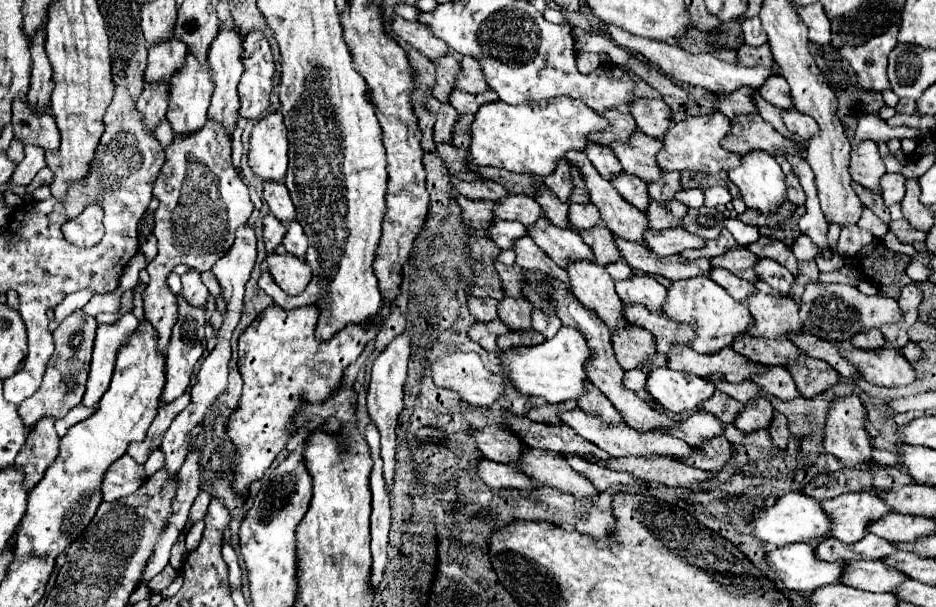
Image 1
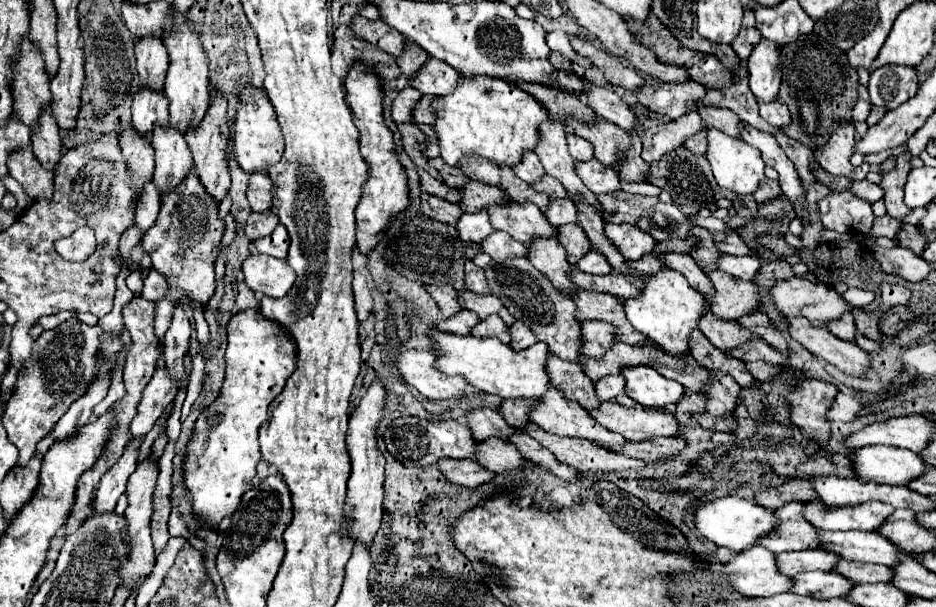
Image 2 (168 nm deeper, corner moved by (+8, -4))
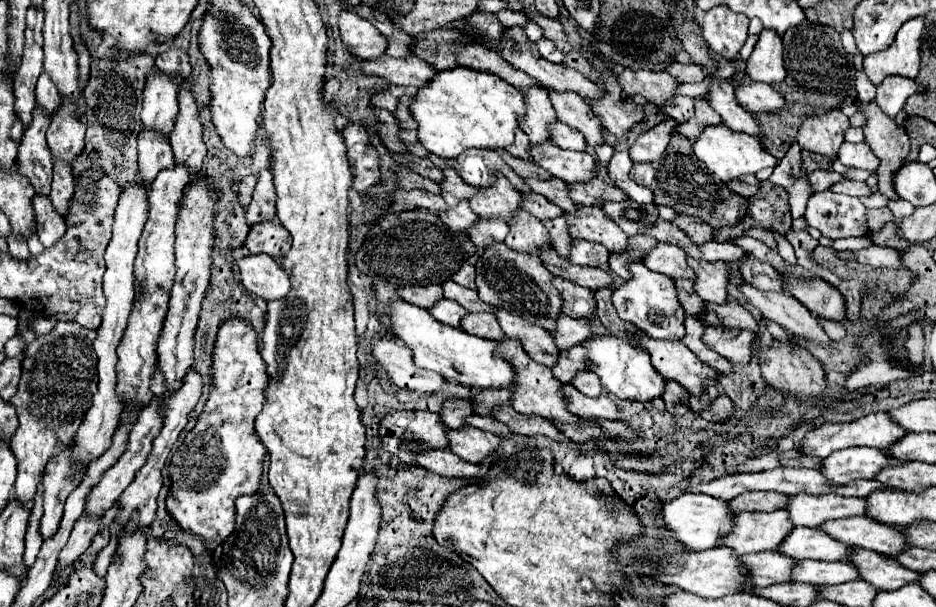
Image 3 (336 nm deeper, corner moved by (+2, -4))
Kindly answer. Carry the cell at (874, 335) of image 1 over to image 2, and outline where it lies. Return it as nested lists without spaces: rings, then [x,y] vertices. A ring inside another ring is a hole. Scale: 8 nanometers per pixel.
[[[845,314],[843,318],[839,320],[833,320],[829,326],[829,332],[833,332],[837,338],[841,340],[847,340],[847,342],[855,342],[855,320],[853,320],[853,314]]]

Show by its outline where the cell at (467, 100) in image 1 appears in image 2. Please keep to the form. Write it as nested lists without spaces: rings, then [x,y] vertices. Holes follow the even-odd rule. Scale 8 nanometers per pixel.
[[[423,95],[423,98],[417,102],[413,110],[413,122],[415,122],[416,125],[435,124],[437,114],[435,114],[435,110],[431,108],[431,102],[433,102],[435,98],[437,98],[437,96]]]

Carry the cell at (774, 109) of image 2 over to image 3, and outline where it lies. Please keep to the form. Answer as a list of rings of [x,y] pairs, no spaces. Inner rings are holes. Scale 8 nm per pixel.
[[[747,76],[741,80],[741,84],[735,84],[735,96],[737,102],[753,114],[773,112],[783,106],[783,98],[769,84],[757,84]]]

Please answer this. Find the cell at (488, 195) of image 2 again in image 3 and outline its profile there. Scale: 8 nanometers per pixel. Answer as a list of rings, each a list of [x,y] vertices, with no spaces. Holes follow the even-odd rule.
[[[445,168],[443,170],[443,176],[445,176],[443,182],[439,182],[439,186],[441,186],[441,192],[439,194],[447,202],[449,208],[455,208],[459,200],[471,198],[477,192],[477,188],[465,184],[461,180],[461,176],[457,176],[457,172],[453,172],[453,168]]]

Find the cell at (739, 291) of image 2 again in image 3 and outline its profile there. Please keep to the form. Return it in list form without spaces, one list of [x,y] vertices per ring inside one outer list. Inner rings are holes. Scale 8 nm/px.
[[[687,258],[687,264],[695,272],[695,282],[693,290],[707,302],[723,304],[727,300],[727,274],[729,268],[725,262],[705,262],[705,260],[695,260]]]

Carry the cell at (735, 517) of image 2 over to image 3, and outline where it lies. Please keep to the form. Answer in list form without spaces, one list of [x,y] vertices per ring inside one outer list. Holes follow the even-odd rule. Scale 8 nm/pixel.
[[[681,494],[673,500],[667,500],[661,510],[661,518],[665,528],[671,532],[671,538],[683,544],[689,550],[707,550],[717,548],[719,538],[729,532],[733,526],[733,512],[729,510],[725,500],[717,500],[705,494]]]

